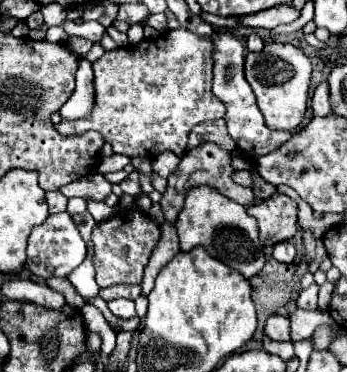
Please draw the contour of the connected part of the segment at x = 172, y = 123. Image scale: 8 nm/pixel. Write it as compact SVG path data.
M188 29L164 31L158 39L144 39L138 45L120 47L114 51L106 51L94 67L94 109L88 117L66 121L60 119L56 123L58 133L62 135L80 135L86 131L98 131L106 143L112 145L114 153L122 153L126 157L158 157L162 151L170 149L176 155L182 155L188 143L188 133L192 127L204 121L222 119L226 109L222 101L218 101L212 93L212 49L210 41L202 41L194 37Z

